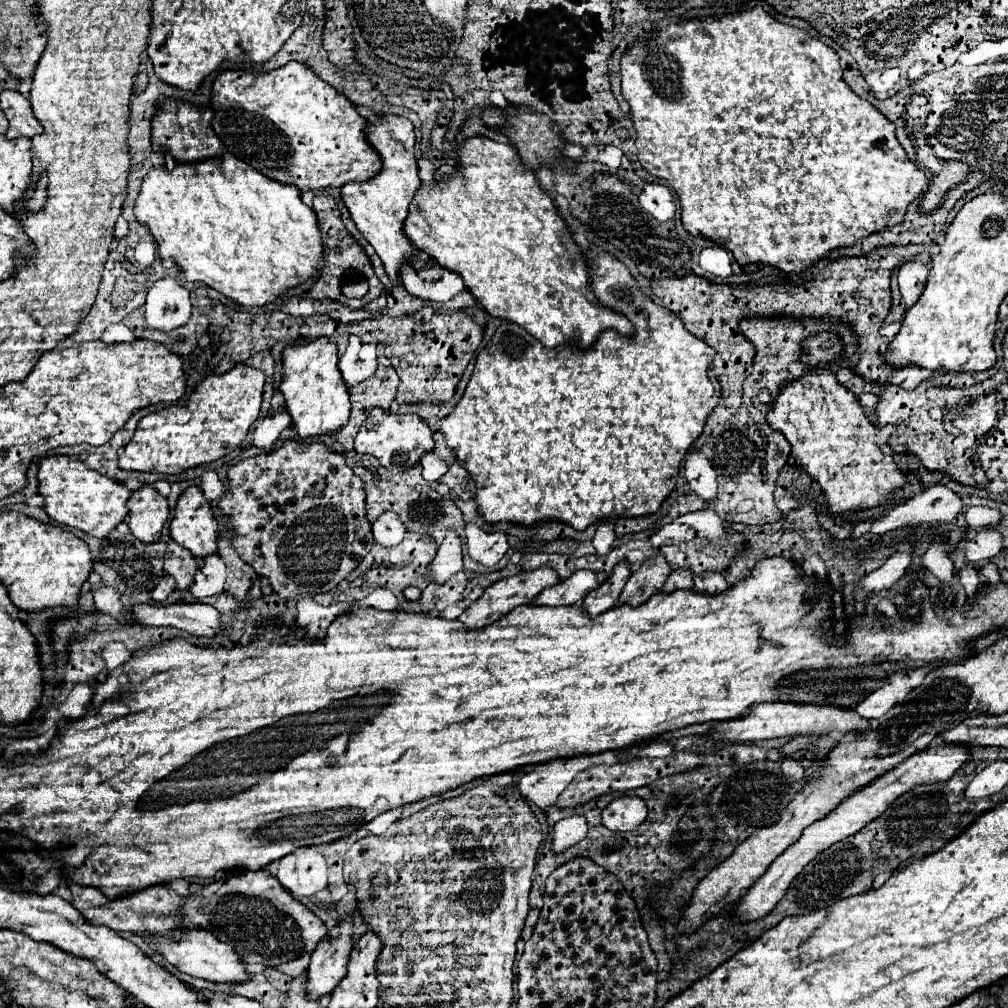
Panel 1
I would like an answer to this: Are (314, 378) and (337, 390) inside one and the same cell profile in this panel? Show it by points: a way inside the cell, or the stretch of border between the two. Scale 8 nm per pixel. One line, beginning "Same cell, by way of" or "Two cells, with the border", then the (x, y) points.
Same cell, by way of (323, 384)

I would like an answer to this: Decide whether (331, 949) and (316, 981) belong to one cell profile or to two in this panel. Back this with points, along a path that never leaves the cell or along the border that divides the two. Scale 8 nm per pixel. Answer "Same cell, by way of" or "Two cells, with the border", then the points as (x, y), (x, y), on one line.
Same cell, by way of (314, 965)

